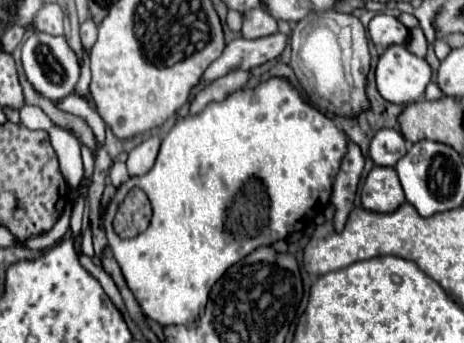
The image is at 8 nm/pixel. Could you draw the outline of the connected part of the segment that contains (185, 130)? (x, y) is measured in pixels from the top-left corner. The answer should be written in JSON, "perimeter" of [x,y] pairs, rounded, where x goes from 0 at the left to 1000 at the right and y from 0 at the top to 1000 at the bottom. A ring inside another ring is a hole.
{"perimeter":[[[584,224],[575,236],[563,236],[554,254],[545,259],[515,259],[515,265],[502,265],[485,294],[463,294],[463,300],[450,300],[446,318],[429,335],[407,335],[399,347],[386,347],[373,376],[360,388],[360,399],[351,405],[347,417],[347,434],[343,434],[343,452],[338,452],[338,469],[330,481],[330,493],[317,504],[317,510],[304,510],[304,516],[282,516],[274,534],[265,534],[248,574],[239,580],[235,603],[226,612],[226,676],[231,697],[235,697],[235,720],[265,790],[265,808],[274,819],[274,837],[287,848],[291,872],[300,878],[304,901],[313,918],[325,918],[330,936],[338,936],[343,948],[407,948],[416,942],[433,901],[442,895],[446,883],[446,866],[450,866],[450,843],[455,831],[483,802],[498,778],[513,761],[517,761],[532,738],[550,732],[554,720],[567,720],[567,714],[588,714],[593,703],[601,697],[614,697],[623,691],[627,679],[636,673],[653,673],[662,662],[662,650],[670,638],[679,638],[705,598],[709,598],[709,580],[713,580],[713,545],[718,545],[718,528],[722,528],[722,510],[731,504],[731,481],[735,481],[735,464],[744,458],[748,446],[748,394],[726,376],[722,353],[713,341],[705,341],[696,324],[688,324],[683,312],[666,306],[662,289],[653,283],[653,271],[614,224]],[[287,545],[304,545],[321,586],[325,586],[325,603],[330,603],[330,638],[325,638],[325,656],[317,662],[313,679],[287,691],[287,697],[261,697],[248,673],[244,673],[244,633],[248,633],[248,615],[256,603],[256,592],[265,583],[272,566]]]}

